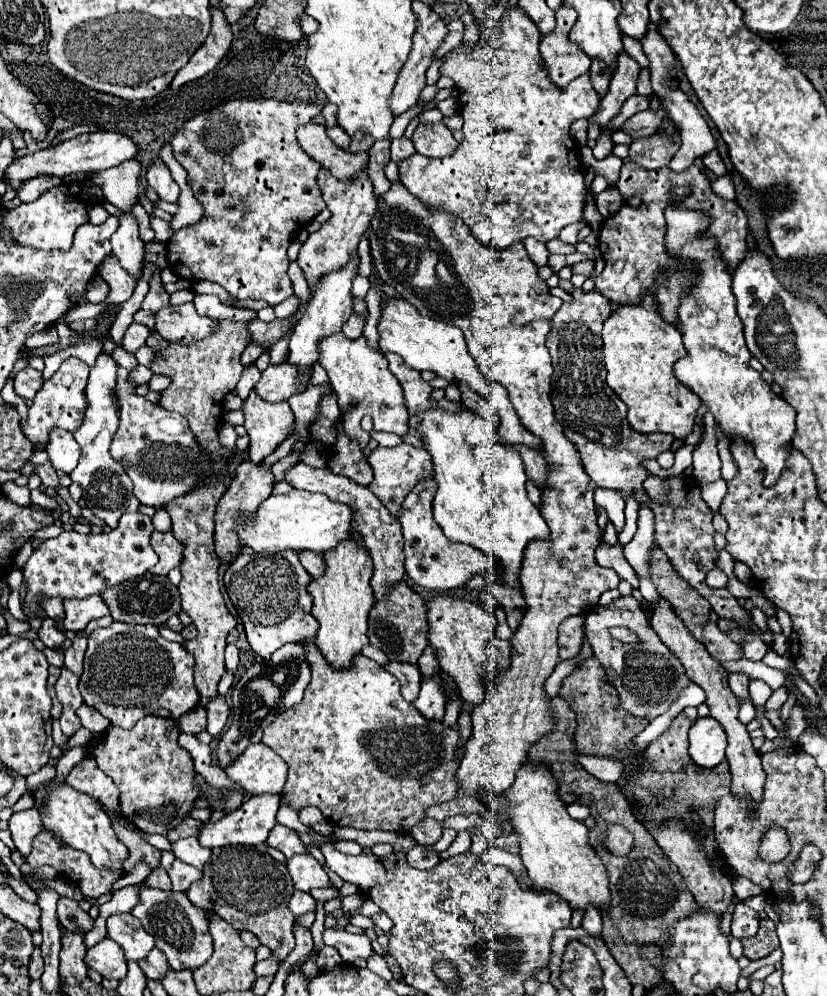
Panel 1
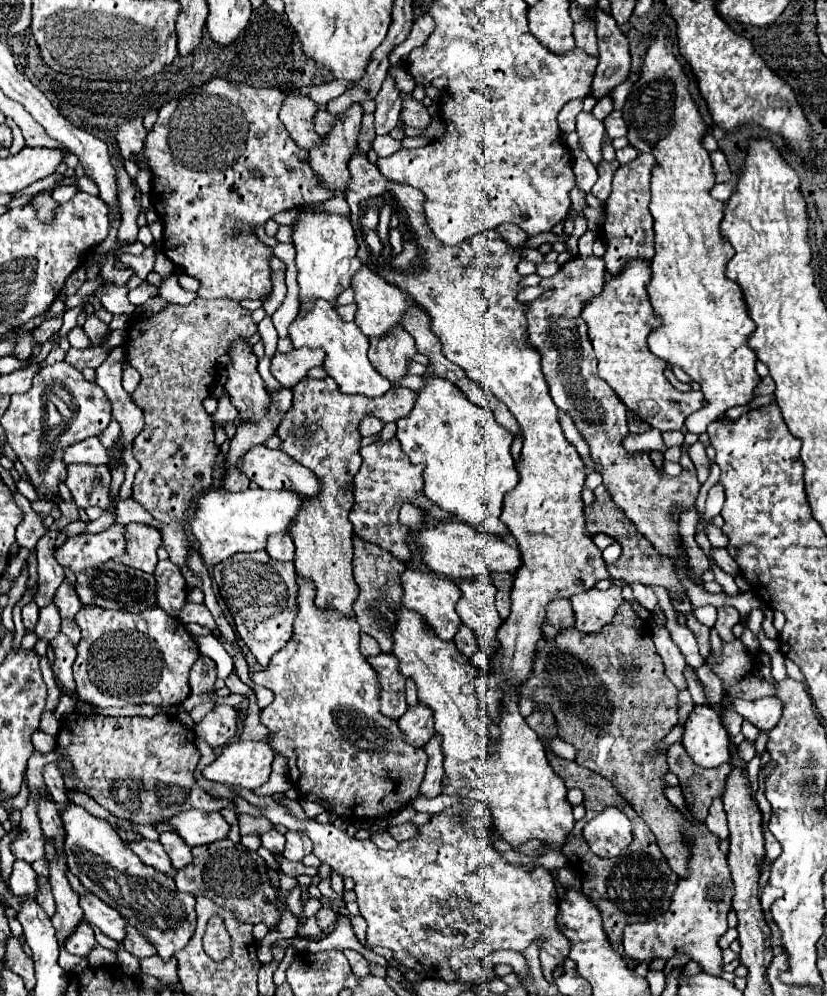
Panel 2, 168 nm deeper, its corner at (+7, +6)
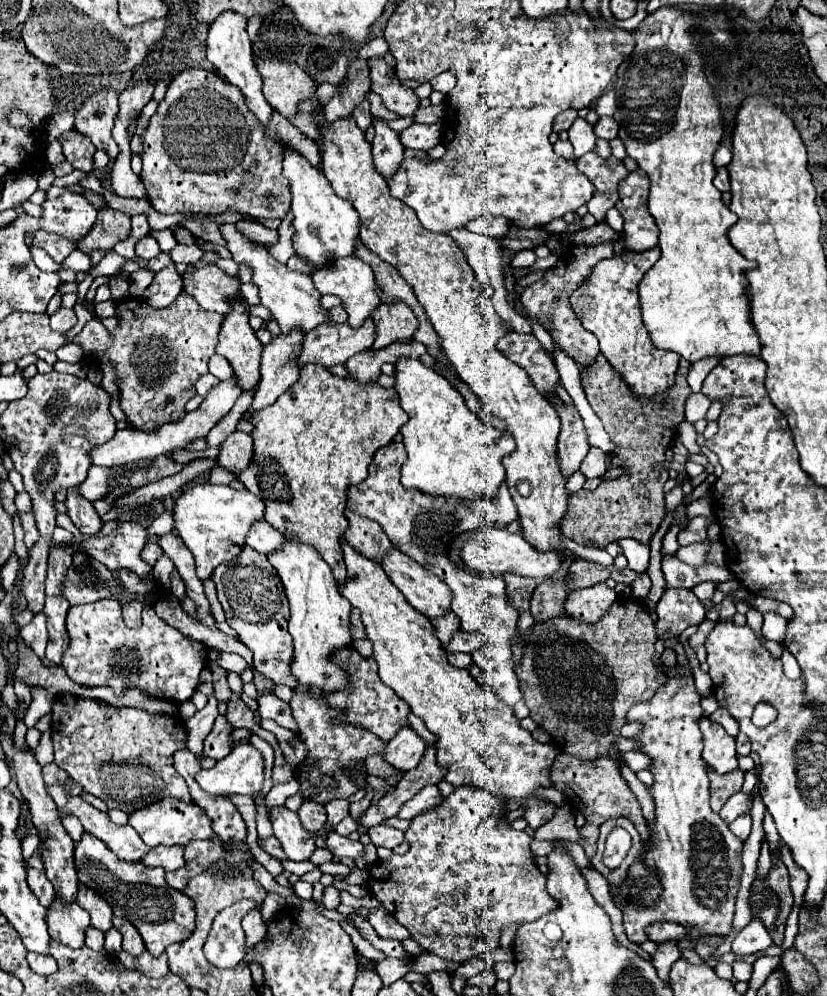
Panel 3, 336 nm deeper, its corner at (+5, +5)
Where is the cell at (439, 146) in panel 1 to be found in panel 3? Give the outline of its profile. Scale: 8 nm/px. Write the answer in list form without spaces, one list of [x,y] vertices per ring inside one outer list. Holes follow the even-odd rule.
[[[383,59],[371,61],[371,91],[379,93],[385,107],[389,111],[395,111],[399,117],[413,117],[419,109],[419,97],[413,93],[413,89],[407,89],[399,83],[399,79],[393,75],[389,65]]]

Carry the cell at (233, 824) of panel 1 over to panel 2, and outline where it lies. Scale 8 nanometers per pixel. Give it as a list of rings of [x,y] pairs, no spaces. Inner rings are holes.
[[[187,810],[163,822],[167,822],[171,830],[179,834],[183,842],[189,846],[203,846],[215,840],[223,840],[227,838],[227,832],[229,832],[229,824],[219,812]]]

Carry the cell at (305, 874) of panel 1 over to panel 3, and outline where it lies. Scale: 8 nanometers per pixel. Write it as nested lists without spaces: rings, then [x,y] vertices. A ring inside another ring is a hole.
[[[273,807],[271,809],[271,823],[275,837],[281,841],[285,855],[293,861],[307,861],[315,851],[317,835],[309,833],[297,813],[289,811],[287,807]]]

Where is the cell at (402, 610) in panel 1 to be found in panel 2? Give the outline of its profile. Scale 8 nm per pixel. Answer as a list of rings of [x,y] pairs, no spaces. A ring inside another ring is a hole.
[[[353,536],[353,574],[355,582],[359,586],[359,596],[353,602],[353,612],[357,616],[357,622],[361,626],[361,632],[373,636],[383,652],[391,652],[393,640],[391,632],[395,626],[395,610],[401,606],[401,574],[407,566],[397,560],[393,554],[389,554],[385,548],[379,548],[371,542],[361,540],[359,536]]]

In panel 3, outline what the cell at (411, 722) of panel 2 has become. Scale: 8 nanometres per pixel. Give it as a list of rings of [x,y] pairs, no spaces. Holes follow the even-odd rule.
[[[405,725],[389,741],[387,751],[385,751],[385,759],[393,767],[397,767],[401,771],[409,771],[409,769],[415,769],[419,765],[425,751],[427,751],[427,743],[423,741],[423,737],[419,737],[411,725]]]

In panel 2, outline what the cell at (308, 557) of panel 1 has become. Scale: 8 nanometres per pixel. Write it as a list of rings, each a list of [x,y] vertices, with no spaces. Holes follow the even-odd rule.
[[[273,534],[273,538],[269,538],[269,542],[265,544],[265,552],[275,560],[287,562],[287,560],[293,560],[295,546],[287,534]]]

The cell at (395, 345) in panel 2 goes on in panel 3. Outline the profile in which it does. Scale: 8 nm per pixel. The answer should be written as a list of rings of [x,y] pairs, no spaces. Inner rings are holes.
[[[403,303],[381,305],[375,309],[375,315],[371,315],[371,319],[375,321],[375,329],[377,329],[375,341],[371,345],[373,351],[383,349],[395,341],[411,339],[419,327],[413,311]]]

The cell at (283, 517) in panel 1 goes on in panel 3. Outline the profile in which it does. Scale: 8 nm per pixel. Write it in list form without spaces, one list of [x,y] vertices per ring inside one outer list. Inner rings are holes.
[[[195,485],[175,501],[173,519],[183,543],[195,557],[197,577],[205,581],[219,563],[231,561],[243,551],[249,529],[255,521],[265,519],[265,503],[251,491],[235,491],[229,485]]]

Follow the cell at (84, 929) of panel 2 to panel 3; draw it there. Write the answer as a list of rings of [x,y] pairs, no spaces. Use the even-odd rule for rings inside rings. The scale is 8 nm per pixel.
[[[55,899],[55,903],[49,907],[47,919],[51,927],[51,939],[71,949],[79,949],[85,945],[85,931],[89,927],[89,915],[77,903],[73,903],[71,907],[63,907],[63,903]]]

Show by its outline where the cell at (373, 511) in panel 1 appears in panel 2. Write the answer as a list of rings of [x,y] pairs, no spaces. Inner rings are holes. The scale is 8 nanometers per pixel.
[[[263,444],[253,446],[239,460],[237,470],[267,490],[297,490],[303,496],[317,496],[319,490],[319,482],[309,468],[297,464],[281,450],[271,450]]]

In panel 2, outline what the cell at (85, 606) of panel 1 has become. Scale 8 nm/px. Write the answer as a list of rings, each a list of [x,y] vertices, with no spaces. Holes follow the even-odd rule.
[[[49,604],[49,606],[41,608],[41,616],[39,616],[39,622],[37,622],[33,634],[37,638],[43,638],[43,640],[49,642],[59,634],[59,626],[61,626],[59,610],[57,610],[55,604]]]

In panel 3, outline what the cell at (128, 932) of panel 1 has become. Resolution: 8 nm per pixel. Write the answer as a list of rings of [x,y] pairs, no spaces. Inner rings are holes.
[[[79,885],[77,903],[79,903],[79,907],[83,907],[91,915],[91,927],[95,927],[95,929],[99,929],[103,933],[107,933],[113,927],[113,923],[111,923],[111,917],[113,917],[111,907],[95,891],[91,891],[89,887]]]

